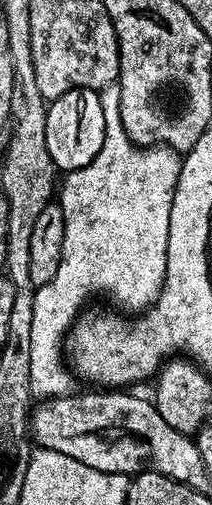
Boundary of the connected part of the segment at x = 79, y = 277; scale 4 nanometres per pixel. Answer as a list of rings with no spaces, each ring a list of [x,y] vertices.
[[[117,84],[100,91],[100,108],[104,108],[104,144],[100,144],[100,152],[96,152],[92,164],[69,171],[63,182],[61,179],[56,194],[56,204],[64,212],[64,252],[60,252],[60,268],[56,268],[56,276],[52,276],[48,284],[34,290],[30,393],[39,399],[56,398],[75,389],[75,375],[64,361],[64,343],[71,326],[93,294],[114,294],[115,300],[126,306],[145,308],[156,301],[166,282],[172,196],[180,180],[182,158],[179,151],[168,146],[145,147],[133,142],[120,120],[120,88]]]

